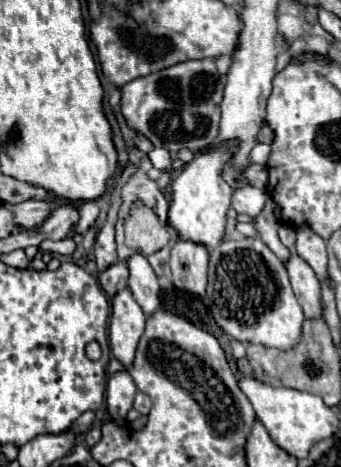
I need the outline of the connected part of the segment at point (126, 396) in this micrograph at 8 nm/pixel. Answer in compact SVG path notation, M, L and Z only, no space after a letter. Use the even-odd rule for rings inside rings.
M117 371L117 373L109 375L107 395L105 395L107 409L109 409L111 417L121 425L127 425L127 411L133 407L135 391L137 391L135 381L127 371Z

